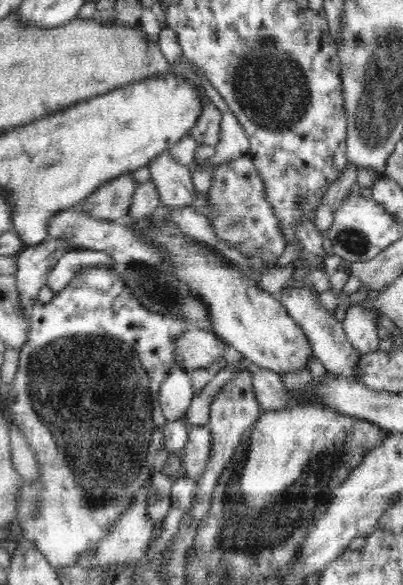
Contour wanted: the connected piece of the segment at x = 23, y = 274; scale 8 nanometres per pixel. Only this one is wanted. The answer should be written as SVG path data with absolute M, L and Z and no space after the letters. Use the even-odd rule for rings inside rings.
M63 238L45 240L39 245L29 246L17 254L16 284L22 313L28 315L35 304L39 289L46 285L49 272L61 256L71 250Z

